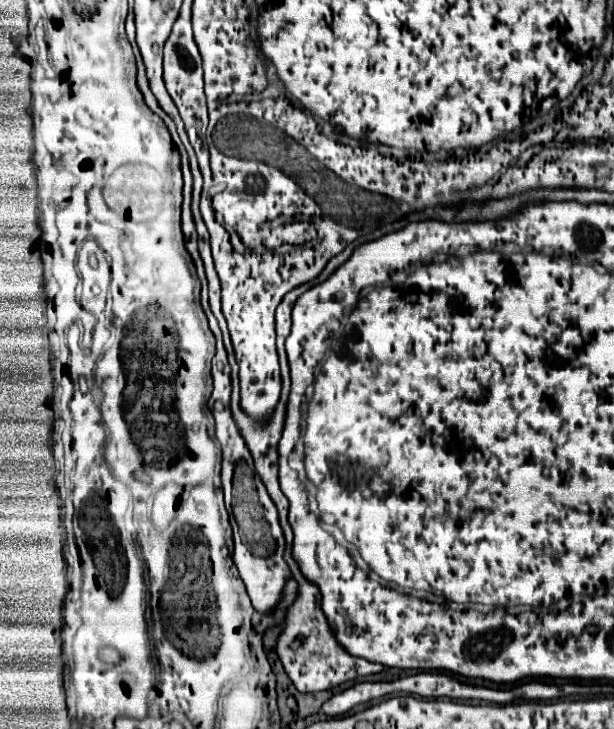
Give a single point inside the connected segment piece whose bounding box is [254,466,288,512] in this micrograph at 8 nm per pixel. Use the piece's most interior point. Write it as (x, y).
(269, 474)

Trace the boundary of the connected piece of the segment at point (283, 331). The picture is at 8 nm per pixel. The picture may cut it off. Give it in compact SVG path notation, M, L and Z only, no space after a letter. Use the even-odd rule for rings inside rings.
M280 302L278 308L276 308L276 332L278 332L278 356L280 356L280 362L284 362L284 358L286 358L284 340L290 334L292 306L294 306L294 302Z

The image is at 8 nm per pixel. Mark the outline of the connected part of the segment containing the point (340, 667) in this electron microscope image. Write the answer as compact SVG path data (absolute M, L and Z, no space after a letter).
M282 524L284 530L284 538L286 538L286 564L290 566L292 578L298 580L298 598L294 604L290 604L286 608L286 618L284 618L284 630L278 636L276 642L276 654L288 674L288 678L292 680L292 684L296 686L298 692L318 692L318 690L328 690L334 688L346 680L356 680L360 676L368 676L368 674L376 674L382 670L382 666L376 666L372 662L364 662L360 658L352 658L350 654L344 654L344 648L340 644L336 644L336 638L332 638L332 630L324 618L324 614L320 614L320 592L316 590L316 586L308 584L308 580L304 576L300 576L300 570L294 562L294 558L290 558L290 548L292 548L292 528Z

